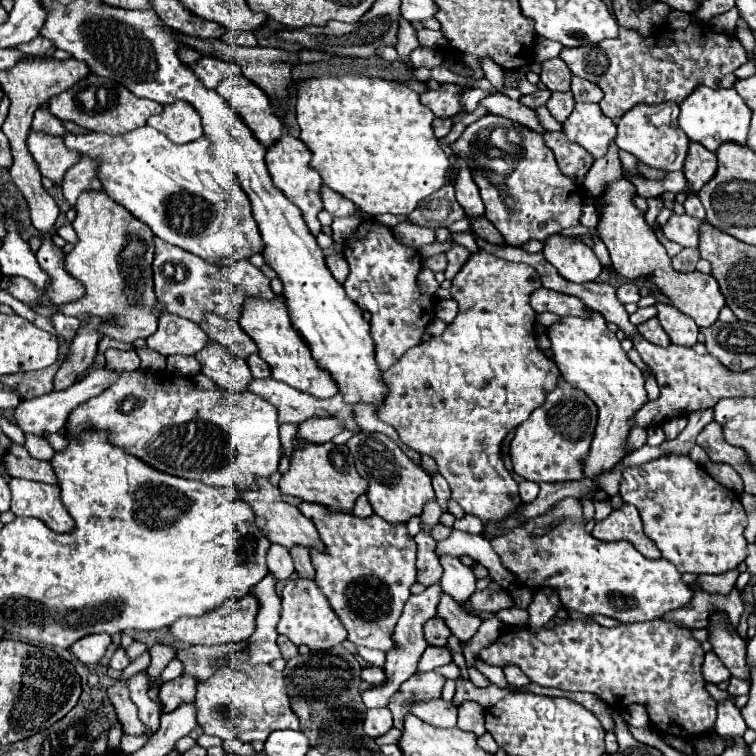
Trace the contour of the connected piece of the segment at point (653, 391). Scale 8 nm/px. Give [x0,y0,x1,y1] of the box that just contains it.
[644,372,660,400]

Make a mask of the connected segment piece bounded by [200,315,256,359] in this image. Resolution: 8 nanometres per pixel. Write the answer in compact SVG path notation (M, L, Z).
M204 315L204 323L200 323L200 327L212 341L222 343L236 357L246 359L248 355L256 353L254 341L242 331L238 323L232 323L230 319L220 319L220 315Z

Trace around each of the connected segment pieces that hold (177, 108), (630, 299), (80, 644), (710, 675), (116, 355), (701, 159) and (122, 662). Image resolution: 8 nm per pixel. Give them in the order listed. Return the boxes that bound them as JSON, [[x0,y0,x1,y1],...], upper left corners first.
[[148,101,202,143],[616,281,640,303],[70,633,112,665],[702,651,730,683],[106,349,140,371],[684,143,716,191],[110,647,128,671]]

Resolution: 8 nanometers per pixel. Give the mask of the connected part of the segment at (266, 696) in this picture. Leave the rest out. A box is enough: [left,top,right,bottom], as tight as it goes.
[198,653,298,743]

